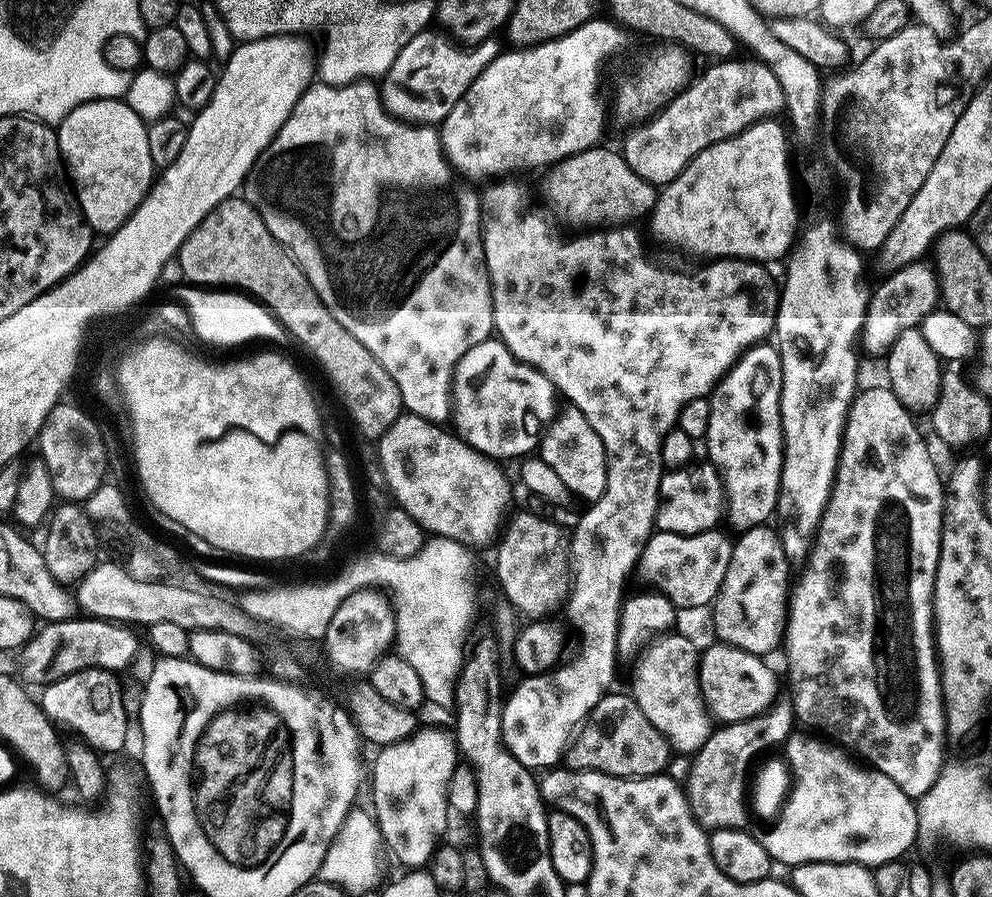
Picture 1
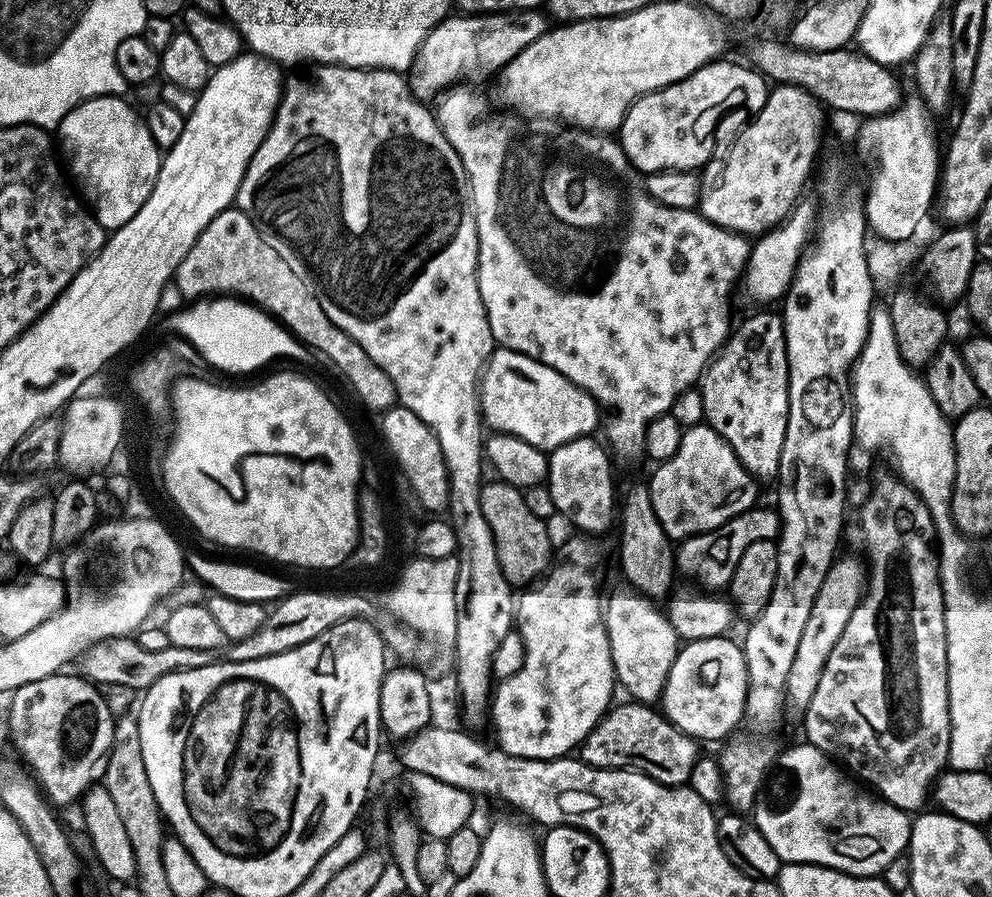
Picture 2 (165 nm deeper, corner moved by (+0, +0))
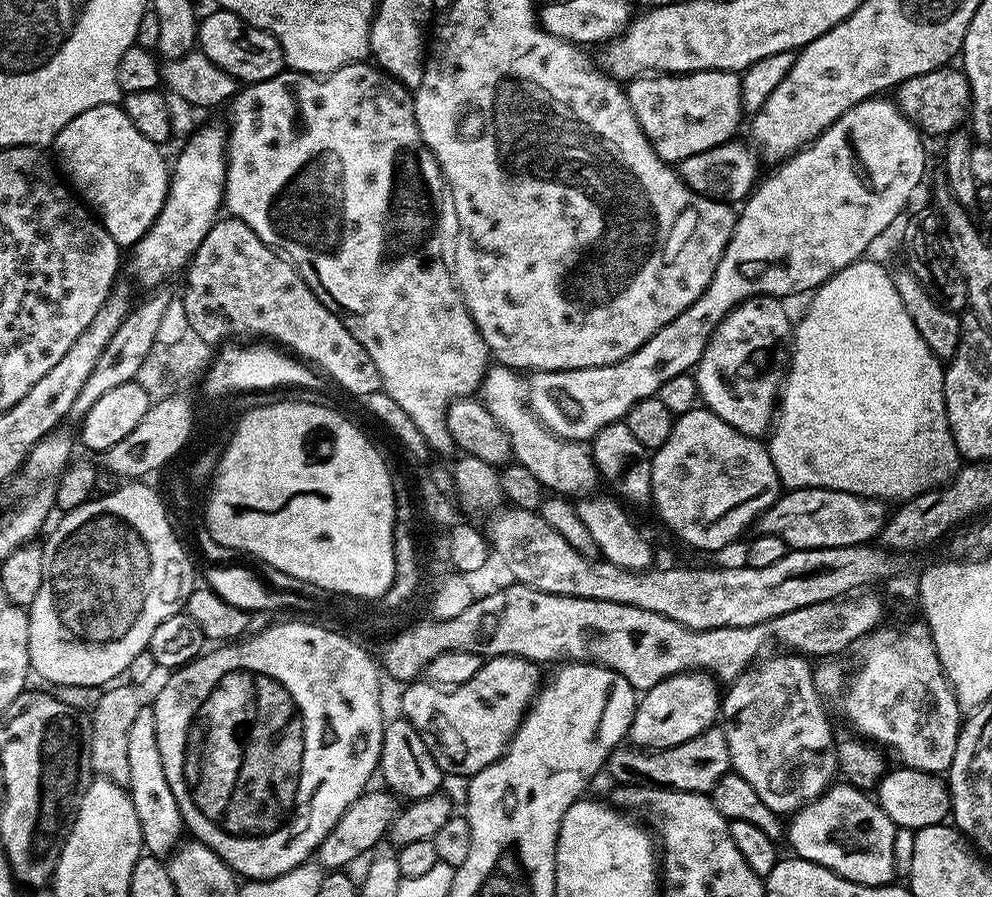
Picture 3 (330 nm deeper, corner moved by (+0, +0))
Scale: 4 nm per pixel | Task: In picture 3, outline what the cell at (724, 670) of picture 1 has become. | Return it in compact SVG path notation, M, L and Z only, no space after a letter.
M683 672L658 682L636 701L636 713L627 739L637 748L659 750L690 742L713 727L722 712L722 688L715 676L706 672Z

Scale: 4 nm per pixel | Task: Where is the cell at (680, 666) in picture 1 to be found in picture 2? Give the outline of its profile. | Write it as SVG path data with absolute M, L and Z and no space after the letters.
M631 587L616 588L607 593L602 604L602 619L606 626L606 634L610 642L610 654L614 662L616 678L621 689L628 688L633 701L643 702L649 706L655 705L664 694L664 683L670 674L670 666L674 666L676 653L682 647L682 641L677 636L674 626L670 626L667 615L663 611L656 612L657 605L646 596Z

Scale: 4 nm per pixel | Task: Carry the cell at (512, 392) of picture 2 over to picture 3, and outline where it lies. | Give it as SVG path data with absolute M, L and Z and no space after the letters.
M888 98L863 100L861 104L856 104L850 110L846 110L846 114L842 114L838 117L817 140L812 141L807 148L801 148L800 151L789 156L787 160L783 161L783 163L777 167L780 168L777 172L770 173L768 177L765 175L763 179L757 183L752 195L743 201L742 207L739 209L733 236L730 238L729 244L724 247L722 258L718 262L718 266L714 270L714 274L710 278L706 290L702 290L702 294L698 299L686 310L683 310L680 316L674 318L674 320L666 326L662 326L658 330L658 334L654 334L644 345L638 346L638 350L635 354L628 356L625 360L619 360L617 364L607 364L606 366L598 366L597 368L579 368L578 370L566 370L565 372L531 373L530 379L527 381L527 401L532 413L556 436L560 436L564 440L590 442L606 426L623 421L625 417L627 417L628 411L638 402L642 402L642 398L650 398L651 396L657 395L662 382L670 382L670 378L678 378L678 374L682 374L683 372L691 373L693 369L695 369L696 363L702 358L702 354L706 350L706 342L712 337L712 332L716 329L716 326L722 322L722 318L726 318L726 314L733 312L743 300L749 300L755 296L789 298L788 296L796 296L799 292L811 294L815 292L820 285L826 283L838 270L842 270L846 266L853 264L856 260L861 259L861 257L867 253L870 242L873 241L878 234L881 234L886 226L889 226L890 222L897 217L899 212L906 208L911 190L918 184L920 179L926 176L926 170L924 170L925 137L922 135L920 129L914 127L913 124L901 114L900 109L896 107L891 99L884 99Z

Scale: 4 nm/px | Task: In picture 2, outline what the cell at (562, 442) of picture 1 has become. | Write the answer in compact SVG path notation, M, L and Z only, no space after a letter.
M580 436L577 440L566 442L558 446L548 456L548 478L546 487L550 492L550 498L560 516L564 515L572 524L577 524L579 531L584 534L592 532L604 532L614 524L614 509L618 504L618 492L612 489L612 464L608 461L609 453L603 443L595 444L595 439Z

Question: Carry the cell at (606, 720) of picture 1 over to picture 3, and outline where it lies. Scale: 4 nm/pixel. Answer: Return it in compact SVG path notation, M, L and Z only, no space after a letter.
M713 726L690 742L659 750L635 746L615 748L606 761L606 772L624 786L655 786L672 788L676 792L711 793L712 787L732 768L730 750L723 727Z

